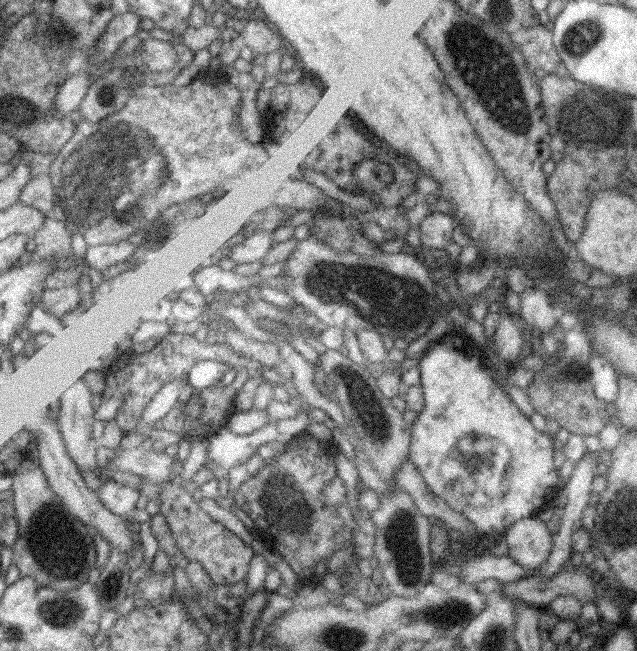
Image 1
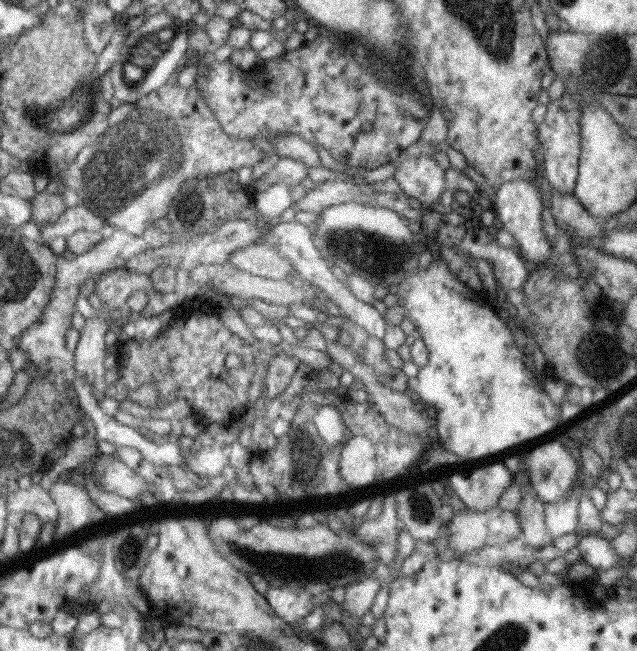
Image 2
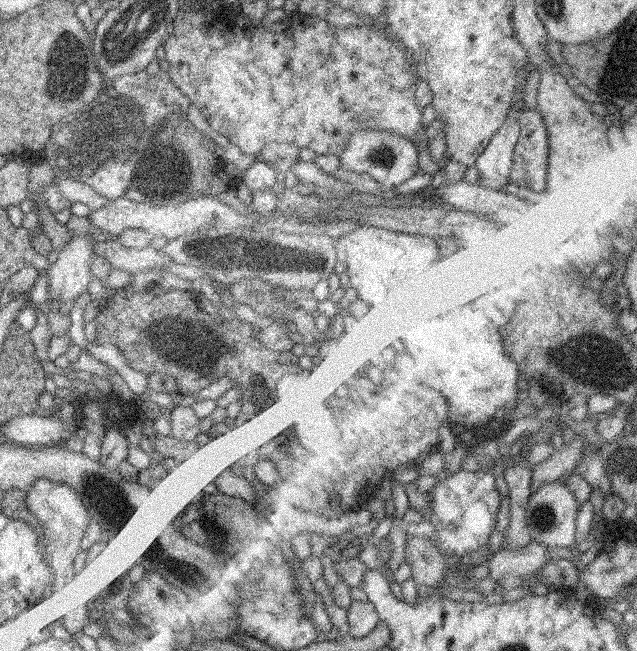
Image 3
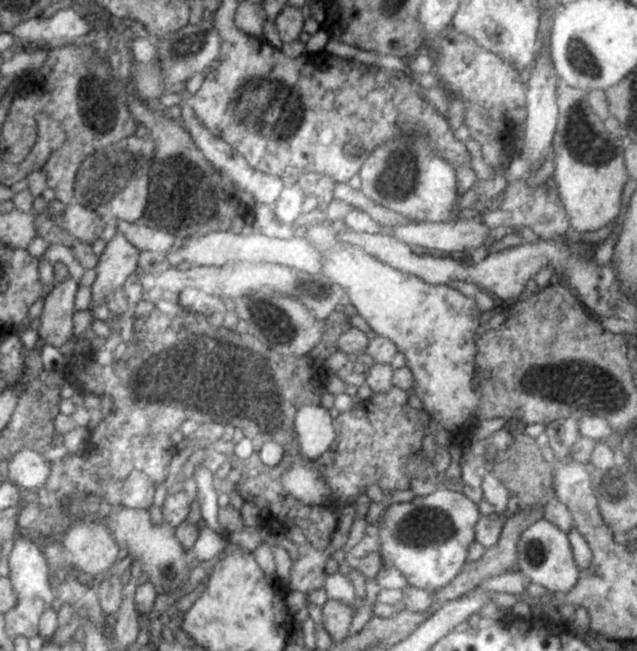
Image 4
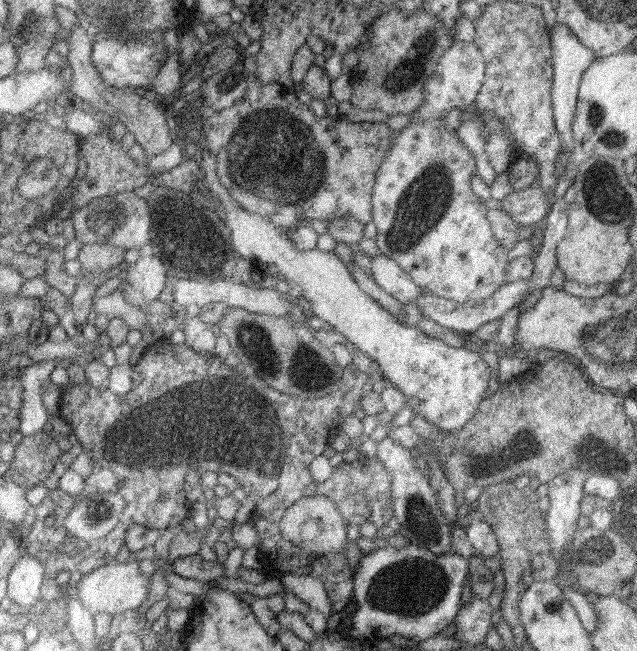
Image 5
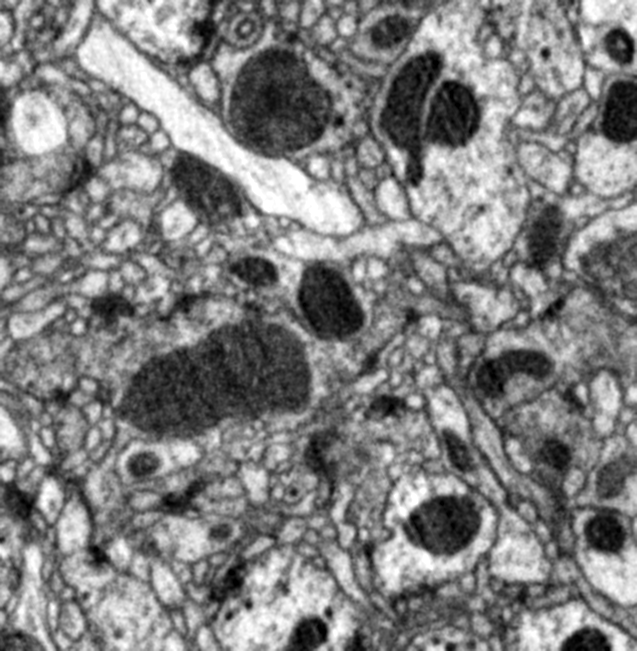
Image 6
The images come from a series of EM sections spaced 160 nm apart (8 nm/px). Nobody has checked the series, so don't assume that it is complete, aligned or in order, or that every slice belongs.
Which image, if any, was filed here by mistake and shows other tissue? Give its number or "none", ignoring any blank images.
none

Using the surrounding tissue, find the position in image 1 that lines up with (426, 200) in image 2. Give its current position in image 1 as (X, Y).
(430, 244)

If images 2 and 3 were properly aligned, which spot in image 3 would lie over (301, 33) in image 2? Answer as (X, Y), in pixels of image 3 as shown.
(278, 20)

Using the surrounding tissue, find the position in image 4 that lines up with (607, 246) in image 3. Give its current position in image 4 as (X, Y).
(594, 273)

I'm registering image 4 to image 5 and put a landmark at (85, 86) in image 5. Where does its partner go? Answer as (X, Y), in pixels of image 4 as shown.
(69, 44)

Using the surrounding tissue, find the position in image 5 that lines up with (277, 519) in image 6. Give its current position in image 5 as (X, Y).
(239, 570)

